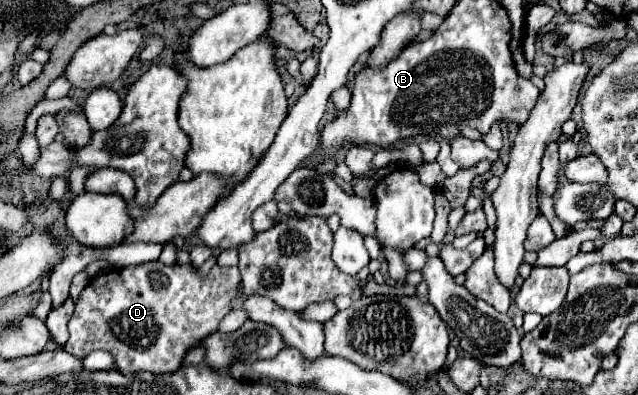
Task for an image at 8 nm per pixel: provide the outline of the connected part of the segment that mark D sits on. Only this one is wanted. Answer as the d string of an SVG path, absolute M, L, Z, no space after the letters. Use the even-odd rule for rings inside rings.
M160 261L142 263L136 267L120 267L94 277L78 297L74 315L68 323L70 339L64 351L84 359L88 353L102 349L112 353L114 365L120 373L174 373L180 367L186 351L198 341L218 331L220 319L232 311L232 301L240 297L240 273L238 267L218 267L214 265L206 279L194 275L192 265L164 265Z

